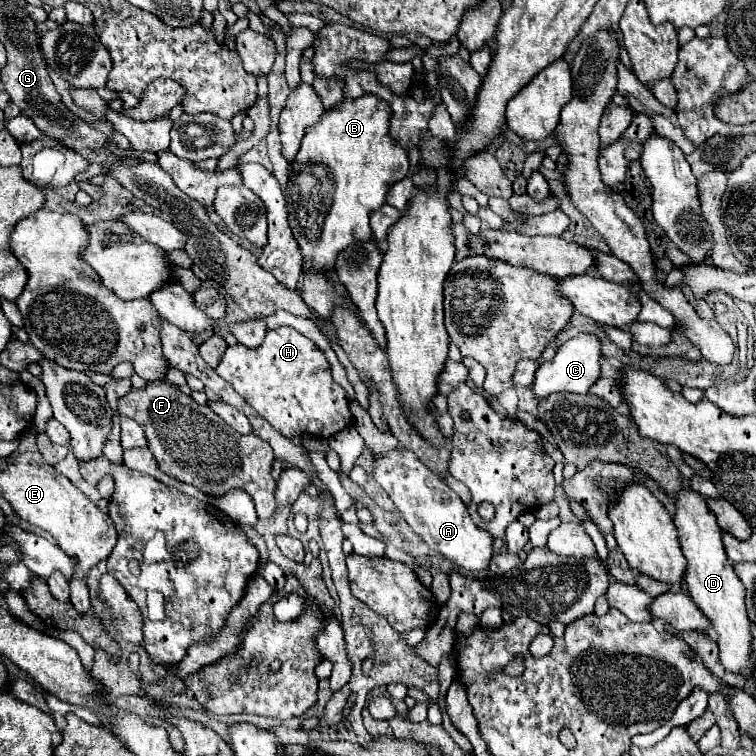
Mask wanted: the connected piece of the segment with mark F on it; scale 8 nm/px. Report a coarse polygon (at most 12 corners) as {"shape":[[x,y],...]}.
{"shape":[[168,382],[132,388],[168,476],[274,516],[274,452]]}

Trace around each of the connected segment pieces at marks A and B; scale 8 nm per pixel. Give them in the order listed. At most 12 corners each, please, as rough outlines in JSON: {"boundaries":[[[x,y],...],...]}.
{"boundaries":[[[414,452],[372,476],[432,550],[474,574],[492,536]],[[374,94],[306,128],[284,190],[308,266],[374,240],[408,152]]]}

